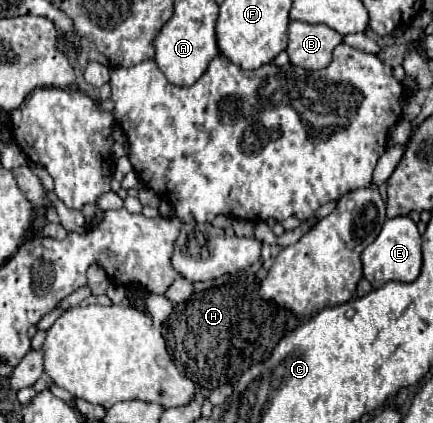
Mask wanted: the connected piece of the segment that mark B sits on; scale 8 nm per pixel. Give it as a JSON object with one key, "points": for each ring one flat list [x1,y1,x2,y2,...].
{"points":[[289,22,287,28,287,54,291,64,321,70,331,62,333,48,341,44,341,34,323,26,323,24,305,24,305,22]]}

